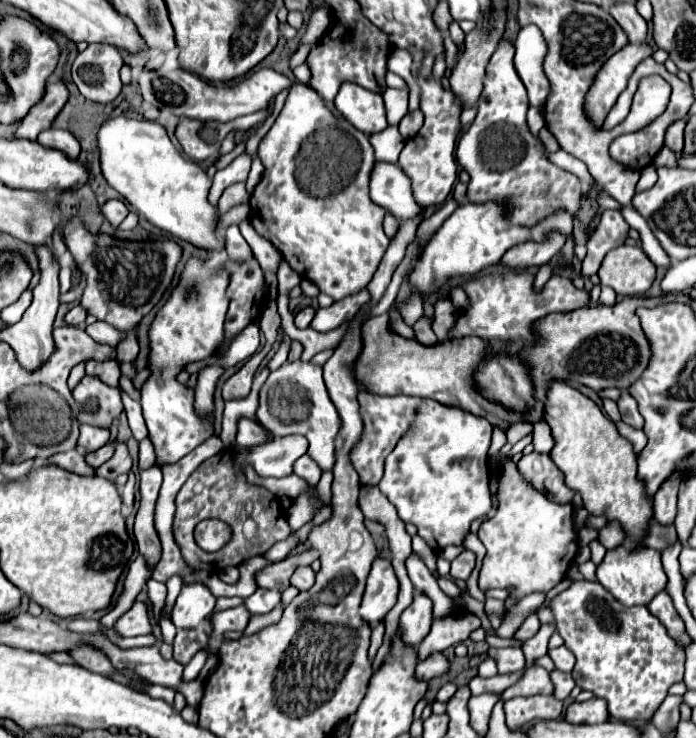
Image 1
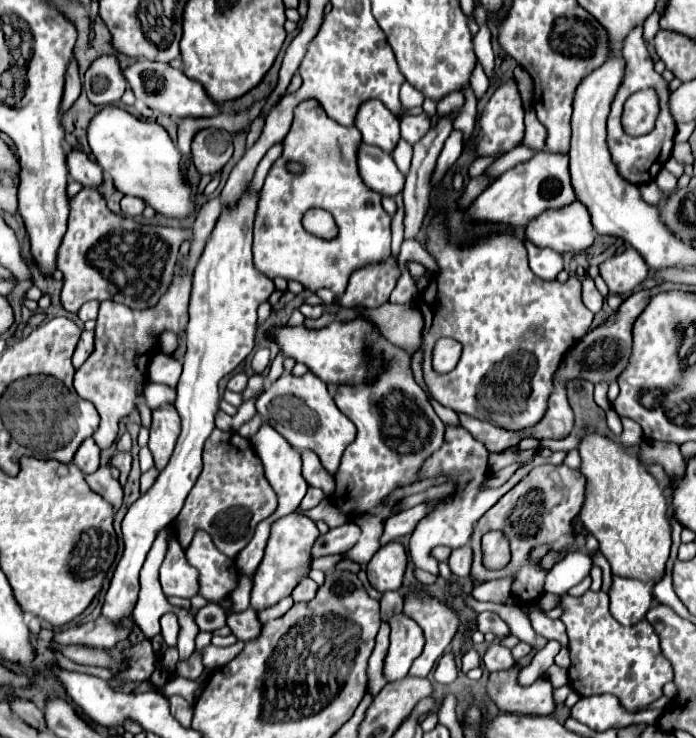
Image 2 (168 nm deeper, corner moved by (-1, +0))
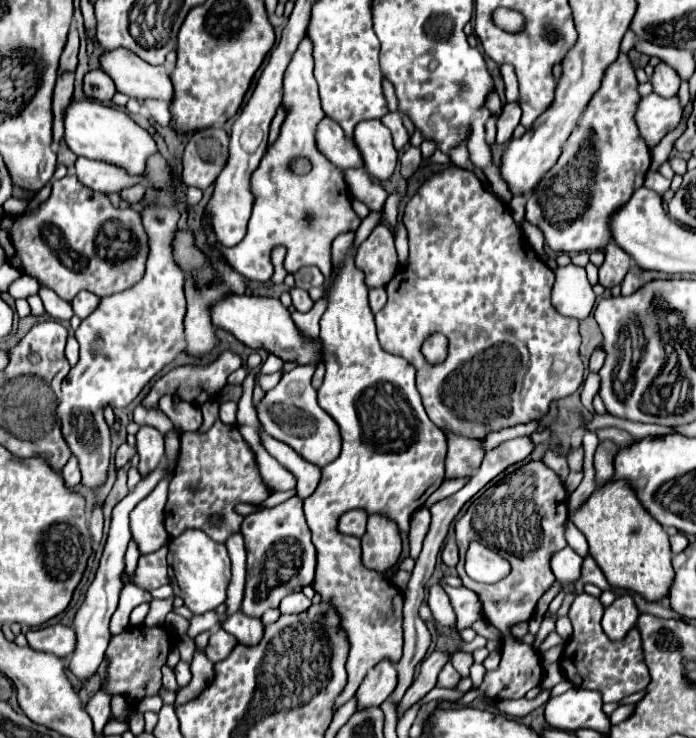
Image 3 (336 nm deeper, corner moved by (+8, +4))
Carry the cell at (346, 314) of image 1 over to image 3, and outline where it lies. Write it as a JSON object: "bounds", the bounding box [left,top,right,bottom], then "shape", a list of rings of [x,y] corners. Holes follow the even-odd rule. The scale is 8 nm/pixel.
{"bounds":[356,224,398,286],"shape":[[[376,224],[370,236],[358,246],[356,266],[366,274],[366,286],[386,286],[398,268],[392,230],[386,224]]]}

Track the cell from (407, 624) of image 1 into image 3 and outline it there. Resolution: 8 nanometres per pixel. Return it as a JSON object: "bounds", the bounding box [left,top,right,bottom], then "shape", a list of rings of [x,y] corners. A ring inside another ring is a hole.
{"bounds":[356,664,398,710],"shape":[[[378,664],[356,692],[356,710],[380,706],[396,688],[398,672],[394,664]]]}

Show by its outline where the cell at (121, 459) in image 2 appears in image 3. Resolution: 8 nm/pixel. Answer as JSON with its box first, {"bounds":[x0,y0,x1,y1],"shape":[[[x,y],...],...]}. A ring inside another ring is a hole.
{"bounds":[116,442,134,468],"shape":[[[126,442],[116,450],[116,468],[122,468],[124,464],[130,462],[130,458],[134,456],[134,448],[130,448]]]}

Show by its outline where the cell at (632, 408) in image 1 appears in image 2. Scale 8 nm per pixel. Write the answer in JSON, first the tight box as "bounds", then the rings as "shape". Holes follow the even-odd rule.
{"bounds":[619,416,643,448],"shape":[[[621,416],[621,422],[623,422],[623,434],[619,438],[619,442],[623,442],[627,448],[641,442],[643,440],[643,432],[641,432],[641,426],[635,422],[635,420],[629,420],[625,416]]]}

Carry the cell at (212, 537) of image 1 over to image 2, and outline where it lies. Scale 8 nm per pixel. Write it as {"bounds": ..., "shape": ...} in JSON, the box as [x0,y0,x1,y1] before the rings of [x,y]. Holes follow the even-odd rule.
{"bounds":[185,530,237,602],"shape":[[[199,530],[195,534],[185,554],[187,560],[199,570],[199,594],[205,596],[209,602],[219,602],[221,598],[227,598],[237,586],[235,562],[215,548],[211,536],[205,530]]]}

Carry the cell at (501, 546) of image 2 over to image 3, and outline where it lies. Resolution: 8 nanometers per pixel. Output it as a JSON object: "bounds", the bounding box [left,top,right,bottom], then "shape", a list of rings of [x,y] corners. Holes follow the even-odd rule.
{"bounds":[466,544,510,582],"shape":[[[470,544],[466,554],[466,574],[476,582],[498,582],[510,572],[510,564],[484,544]]]}

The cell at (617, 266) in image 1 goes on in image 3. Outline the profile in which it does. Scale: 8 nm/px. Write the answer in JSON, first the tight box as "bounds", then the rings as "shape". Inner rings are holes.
{"bounds":[600,242,630,288],"shape":[[[610,242],[604,252],[606,252],[606,258],[604,258],[604,264],[600,266],[600,284],[604,288],[612,288],[620,284],[622,278],[626,276],[630,268],[630,256],[616,242]]]}

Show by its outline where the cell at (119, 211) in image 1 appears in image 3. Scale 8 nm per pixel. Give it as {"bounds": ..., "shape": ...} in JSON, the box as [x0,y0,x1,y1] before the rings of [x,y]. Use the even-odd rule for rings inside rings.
{"bounds":[120,184,146,204],"shape":[[[136,184],[136,186],[132,186],[132,188],[124,188],[124,190],[120,192],[120,196],[122,196],[126,202],[134,204],[134,202],[140,202],[140,200],[142,200],[144,192],[146,192],[146,188],[144,188],[142,184]]]}

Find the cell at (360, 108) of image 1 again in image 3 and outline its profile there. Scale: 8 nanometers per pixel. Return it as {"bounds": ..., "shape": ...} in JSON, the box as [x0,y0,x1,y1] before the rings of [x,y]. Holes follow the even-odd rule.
{"bounds":[354,120,398,182],"shape":[[[364,120],[356,126],[354,142],[360,150],[366,172],[380,182],[390,180],[398,160],[390,130],[380,120]]]}

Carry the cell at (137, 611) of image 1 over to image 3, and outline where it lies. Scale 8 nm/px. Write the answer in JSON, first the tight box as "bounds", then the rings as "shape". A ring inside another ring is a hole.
{"bounds":[26,624,74,658],"shape":[[[62,624],[28,630],[26,640],[32,650],[54,654],[58,658],[68,658],[74,650],[74,630]]]}

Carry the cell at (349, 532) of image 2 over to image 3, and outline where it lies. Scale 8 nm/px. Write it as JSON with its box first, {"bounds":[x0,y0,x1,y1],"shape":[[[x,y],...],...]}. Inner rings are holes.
{"bounds":[338,508,368,538],"shape":[[[360,508],[350,510],[340,518],[338,528],[340,528],[342,534],[350,534],[350,536],[358,536],[360,538],[366,532],[366,518],[368,518],[366,510],[360,510]]]}

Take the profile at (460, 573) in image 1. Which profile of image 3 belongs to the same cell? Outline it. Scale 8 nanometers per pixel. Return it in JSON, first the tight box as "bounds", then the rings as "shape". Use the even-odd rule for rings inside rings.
{"bounds":[442,540,458,566],"shape":[[[448,540],[444,550],[442,550],[442,562],[446,566],[456,566],[458,564],[458,546],[454,540]]]}

